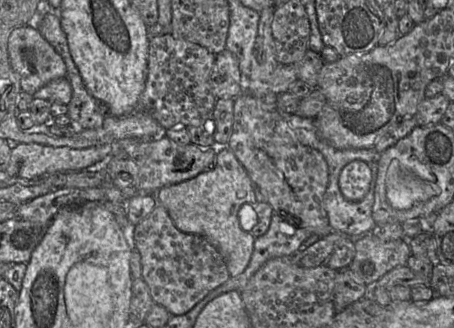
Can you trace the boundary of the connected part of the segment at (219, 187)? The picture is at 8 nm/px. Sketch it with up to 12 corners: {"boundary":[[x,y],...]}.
{"boundary":[[229,147],[196,177],[161,188],[176,228],[207,239],[230,277],[255,238],[239,223],[258,203]]}

